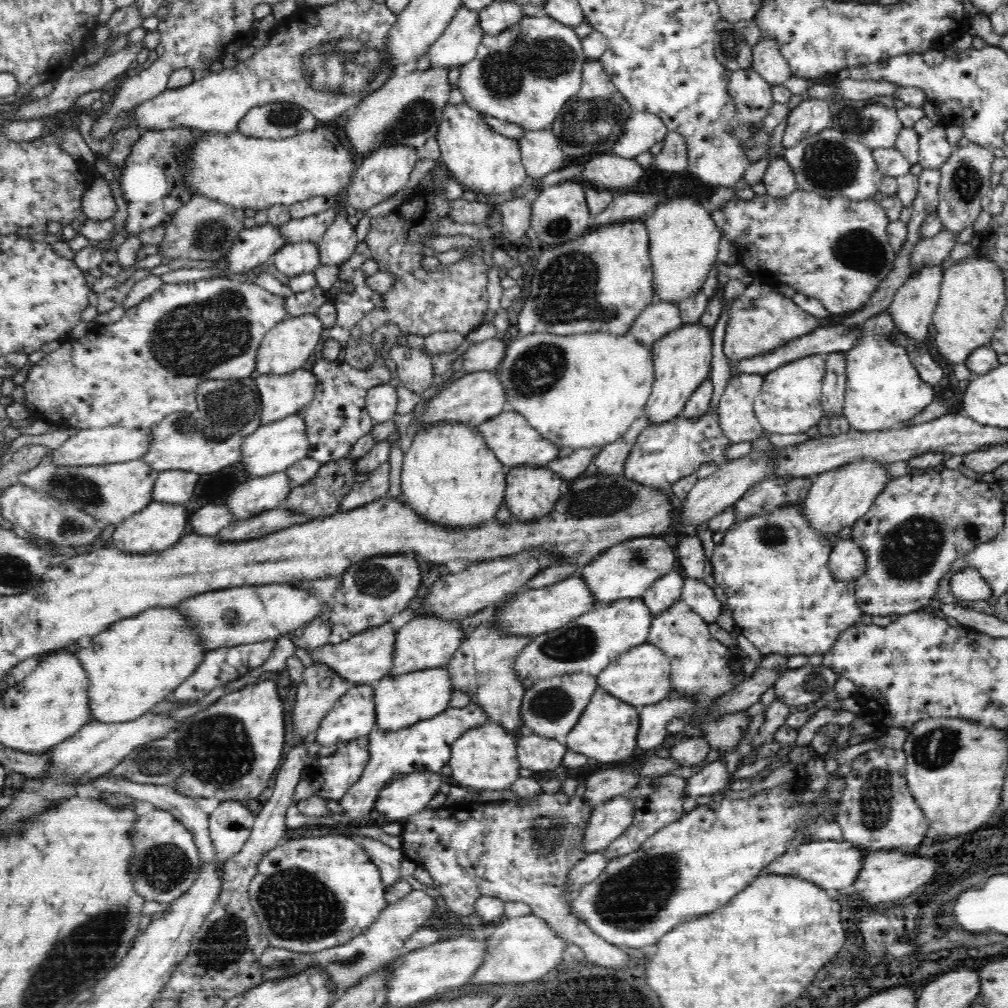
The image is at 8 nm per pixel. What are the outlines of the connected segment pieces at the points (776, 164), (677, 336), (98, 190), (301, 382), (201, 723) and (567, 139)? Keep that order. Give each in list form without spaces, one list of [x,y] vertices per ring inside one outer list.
[[[780,155],[770,160],[762,181],[772,198],[786,198],[797,189],[794,171]]]
[[[701,322],[682,324],[676,331],[668,332],[653,345],[655,379],[652,394],[645,408],[649,424],[662,424],[676,418],[690,396],[704,380],[709,379],[712,361],[712,333]]]
[[[104,176],[94,178],[89,189],[83,194],[83,218],[108,220],[114,216],[117,204],[108,183]]]
[[[299,369],[288,375],[261,375],[256,385],[261,401],[261,422],[272,424],[298,414],[315,396],[316,376]]]
[[[264,680],[255,685],[248,685],[238,692],[230,692],[220,697],[216,702],[198,711],[196,716],[182,720],[176,729],[177,753],[182,760],[184,772],[179,779],[172,784],[176,792],[188,798],[214,797],[224,800],[246,800],[246,798],[258,798],[265,788],[268,788],[270,778],[280,760],[282,760],[282,748],[284,748],[284,713],[282,701],[276,691],[276,681]]]
[[[599,60],[585,62],[580,90],[568,99],[551,125],[565,156],[580,161],[596,154],[608,154],[624,132],[624,124],[633,108],[618,92]]]

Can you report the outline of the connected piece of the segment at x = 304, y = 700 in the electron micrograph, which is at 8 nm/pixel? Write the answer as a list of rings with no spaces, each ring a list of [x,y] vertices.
[[[313,663],[305,668],[291,710],[293,734],[298,742],[318,730],[322,719],[351,686],[323,664]]]

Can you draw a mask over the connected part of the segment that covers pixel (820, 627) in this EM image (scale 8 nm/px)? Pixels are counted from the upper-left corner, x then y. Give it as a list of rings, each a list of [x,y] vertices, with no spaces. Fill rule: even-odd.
[[[790,506],[788,508],[776,508],[776,510],[764,512],[764,514],[752,515],[752,518],[748,518],[744,522],[736,521],[727,530],[722,542],[715,545],[710,563],[713,568],[712,575],[715,578],[717,589],[723,597],[726,608],[730,610],[735,620],[735,628],[739,629],[741,634],[748,637],[748,640],[754,644],[763,657],[774,653],[787,657],[795,654],[805,654],[808,657],[811,654],[825,655],[832,650],[840,633],[860,620],[862,611],[860,611],[860,606],[856,604],[855,581],[844,582],[843,580],[836,580],[828,568],[829,556],[833,549],[828,537],[828,534],[818,534],[808,524],[808,521],[804,518],[802,506]]]

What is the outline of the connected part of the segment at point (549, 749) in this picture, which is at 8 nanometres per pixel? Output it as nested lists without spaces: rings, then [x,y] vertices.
[[[524,733],[516,742],[516,750],[522,768],[533,772],[547,772],[563,764],[562,758],[567,747],[557,739]]]

